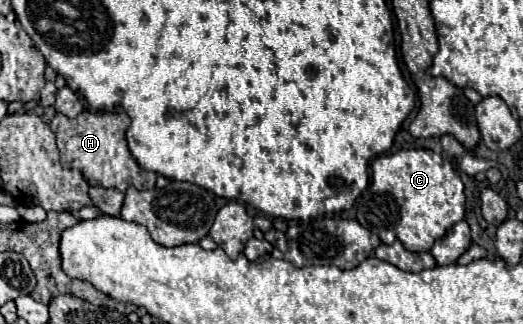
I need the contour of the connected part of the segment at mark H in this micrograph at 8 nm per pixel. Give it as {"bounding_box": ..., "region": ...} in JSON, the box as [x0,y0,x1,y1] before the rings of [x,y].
{"bounding_box":[49,106,155,192],"region":[[[115,106],[115,110],[111,112],[83,110],[77,118],[55,114],[49,126],[57,136],[61,166],[79,168],[91,186],[117,188],[121,192],[125,192],[127,186],[137,186],[139,190],[145,186],[147,188],[155,186],[155,174],[153,172],[145,174],[145,170],[139,166],[139,162],[131,156],[127,148],[125,130],[129,128],[129,116],[121,110],[121,106]]]}

